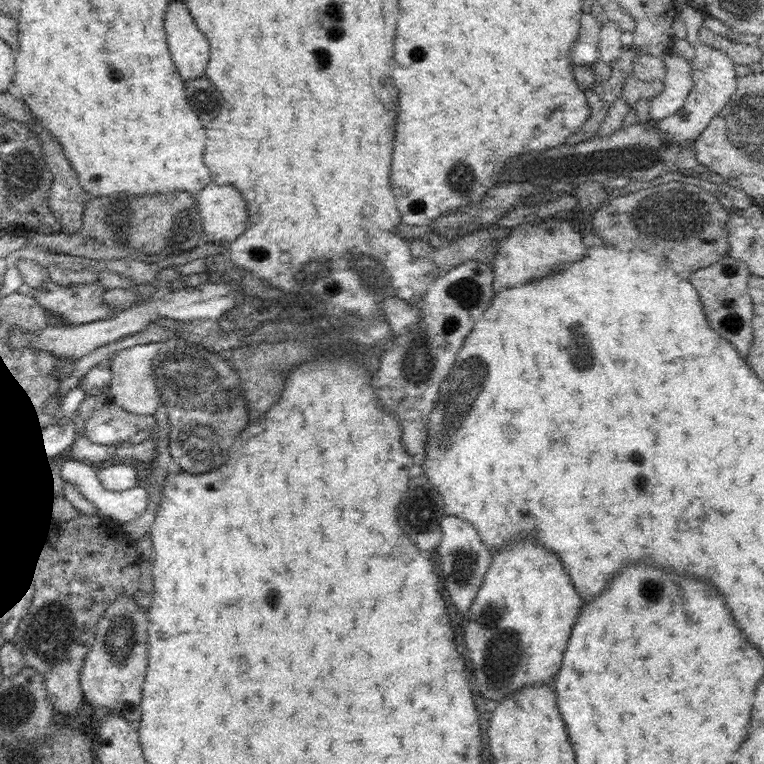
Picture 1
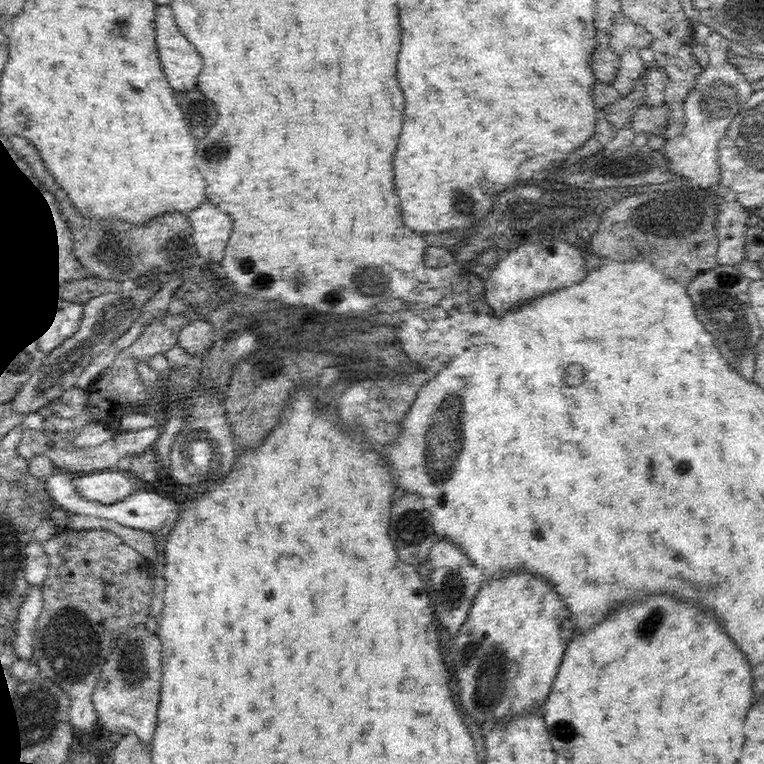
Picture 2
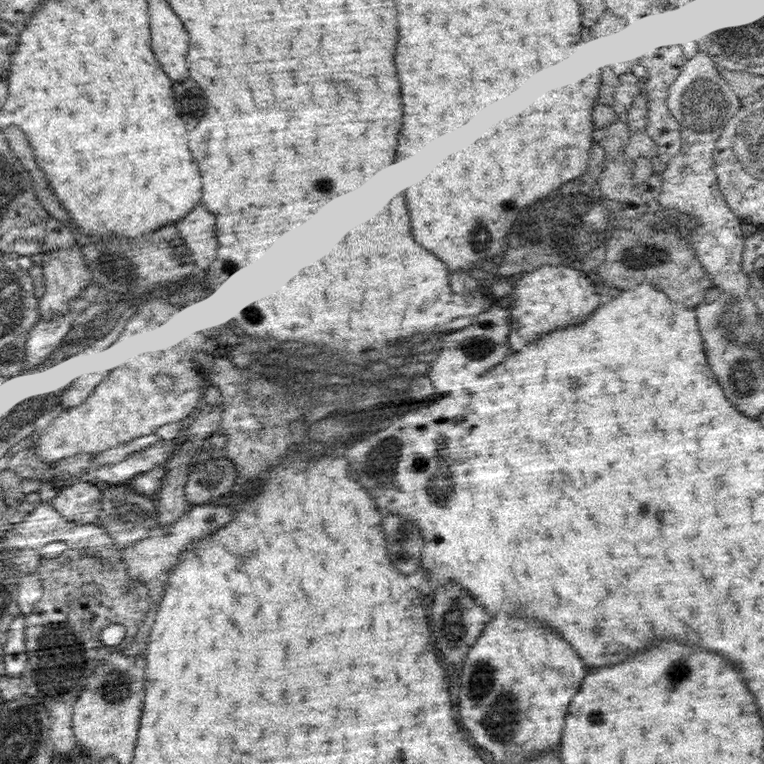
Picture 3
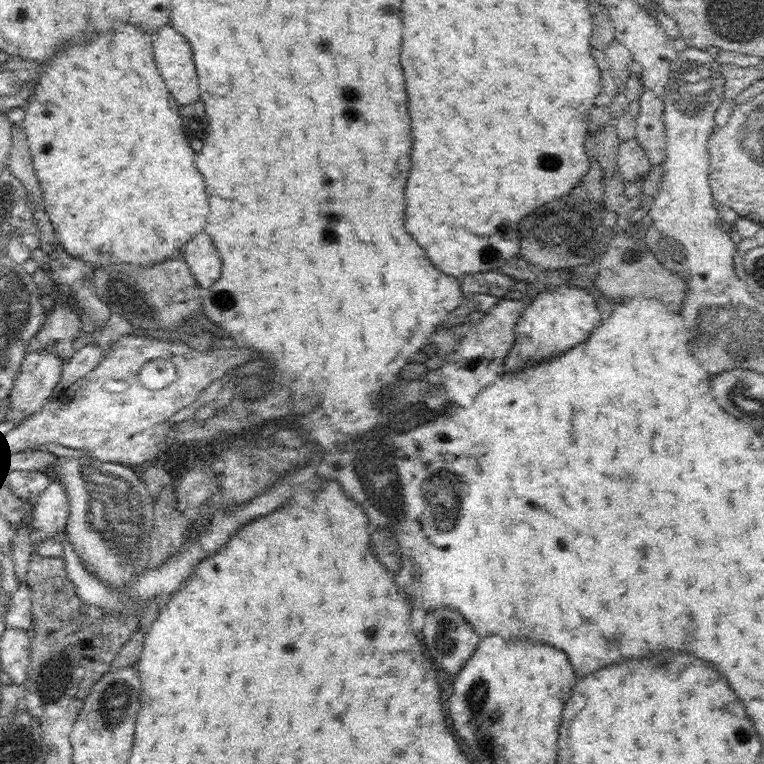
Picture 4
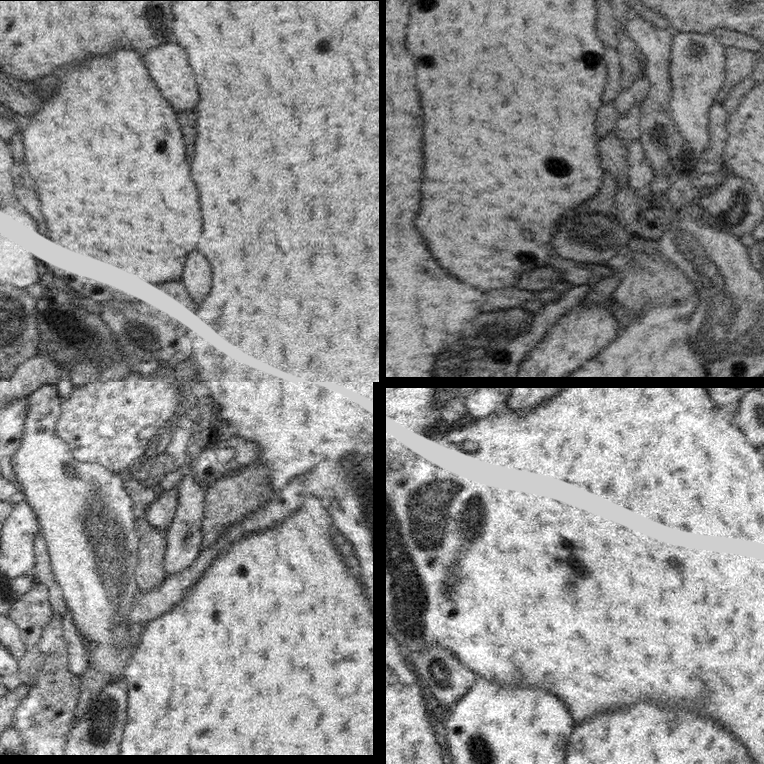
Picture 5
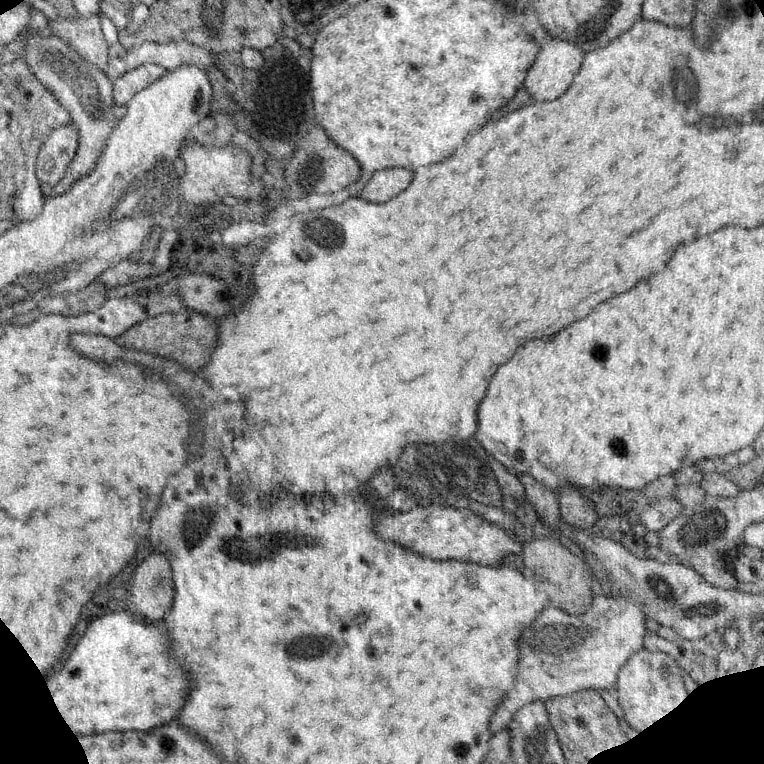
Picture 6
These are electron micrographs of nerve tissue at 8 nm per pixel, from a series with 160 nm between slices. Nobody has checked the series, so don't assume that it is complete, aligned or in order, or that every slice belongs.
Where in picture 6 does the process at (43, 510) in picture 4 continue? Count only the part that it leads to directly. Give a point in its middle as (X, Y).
(55, 157)

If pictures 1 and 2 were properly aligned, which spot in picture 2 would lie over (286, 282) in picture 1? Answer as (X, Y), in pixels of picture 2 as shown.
(285, 276)

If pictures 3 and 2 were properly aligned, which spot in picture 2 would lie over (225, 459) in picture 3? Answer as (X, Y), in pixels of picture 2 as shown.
(217, 455)

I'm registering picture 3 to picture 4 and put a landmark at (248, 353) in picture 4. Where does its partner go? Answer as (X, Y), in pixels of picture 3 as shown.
(254, 365)

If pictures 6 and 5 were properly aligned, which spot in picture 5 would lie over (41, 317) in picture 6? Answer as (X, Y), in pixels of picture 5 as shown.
(147, 634)

